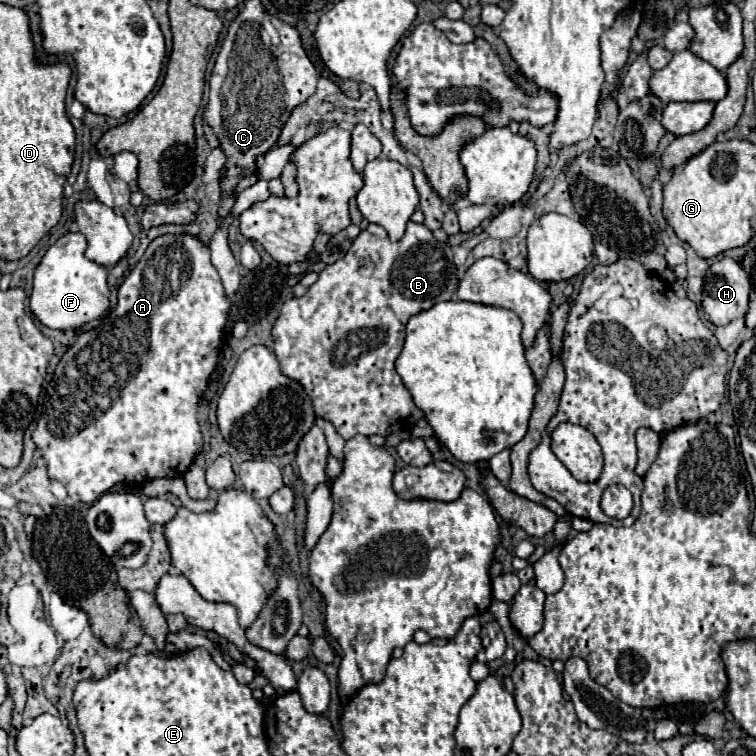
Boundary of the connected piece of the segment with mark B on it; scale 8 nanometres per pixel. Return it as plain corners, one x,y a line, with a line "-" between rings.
408,222
400,242
390,242
382,226
370,224
352,240
344,258
328,264
320,272
318,280
304,296
284,302
272,328
274,354
280,362
280,370
304,386
314,412
330,420
344,440
350,440
356,434
388,436
396,430
410,430
424,414
414,406
394,370
394,360
400,356
404,344
406,322
410,316
430,310
438,302
452,300
456,288
458,276
452,248
446,242
438,242
424,224

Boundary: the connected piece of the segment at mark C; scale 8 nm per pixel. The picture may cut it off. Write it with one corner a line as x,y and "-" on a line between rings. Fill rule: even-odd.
244,2
242,12
232,20
228,34
222,42
222,48
216,56
212,74
210,74
210,96
208,96
208,104
204,110
204,120
208,122
208,126
214,130
220,148
226,156
226,166
222,172
222,180
220,180
220,188
226,194
234,194
236,184
242,180
242,170
244,166
256,166
258,160
272,148
278,144
278,126
280,132
290,116
290,112
306,102
314,92
316,92
316,82
318,82
318,72
314,68
314,64
310,62
310,58
306,56
298,30
284,24
282,20
270,16
262,2

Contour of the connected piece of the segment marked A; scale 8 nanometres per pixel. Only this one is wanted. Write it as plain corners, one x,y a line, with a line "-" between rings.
164,234
150,242
144,256
136,264
136,268
126,276
122,286
118,288
118,306
100,320
100,324
88,332
82,332
72,348
62,356
62,360
56,366
56,372
52,376
52,382
46,388
46,394
50,396
50,412
44,412
38,420
38,426
34,430
34,442
38,450
42,452
42,458
48,466
48,476
52,480
58,480
66,486
68,496
76,502
92,504
98,500
104,492
108,492
114,484
144,484
154,478
180,478
194,462
196,454
202,450
202,432
198,428
196,420
196,408
200,402
200,396
204,394
208,386
208,378
216,368
220,344
222,344
222,332
228,322
230,312
230,300
224,292
222,280
216,272
216,268
210,262
210,248
200,238
190,234

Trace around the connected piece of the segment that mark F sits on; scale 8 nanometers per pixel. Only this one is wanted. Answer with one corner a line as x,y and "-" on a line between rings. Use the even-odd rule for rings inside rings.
68,232
52,244
34,270
34,286
30,294
32,314
52,330
78,330
90,320
100,318
110,308
110,290
106,284
108,270
84,256
88,248
80,232

